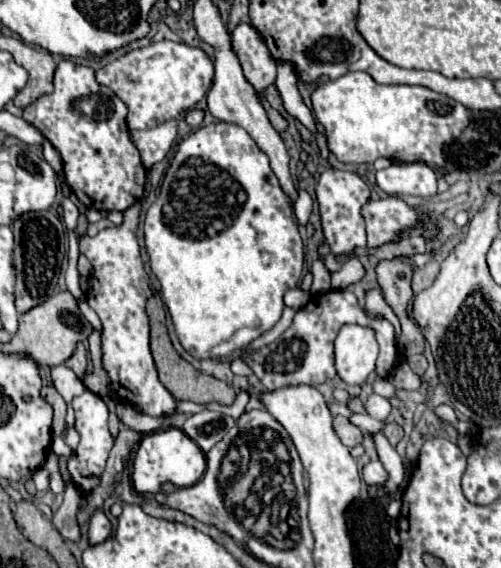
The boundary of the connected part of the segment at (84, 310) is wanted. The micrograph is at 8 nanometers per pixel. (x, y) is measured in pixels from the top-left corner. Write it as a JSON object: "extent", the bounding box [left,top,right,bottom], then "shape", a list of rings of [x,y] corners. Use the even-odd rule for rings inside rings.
{"extent":[78,299,101,331],"shape":[[[81,299],[80,301],[78,301],[78,306],[84,318],[86,318],[86,320],[88,320],[95,329],[101,331],[101,321],[98,318],[98,315],[94,312],[94,310],[90,308],[90,306],[87,303],[87,300]]]}

